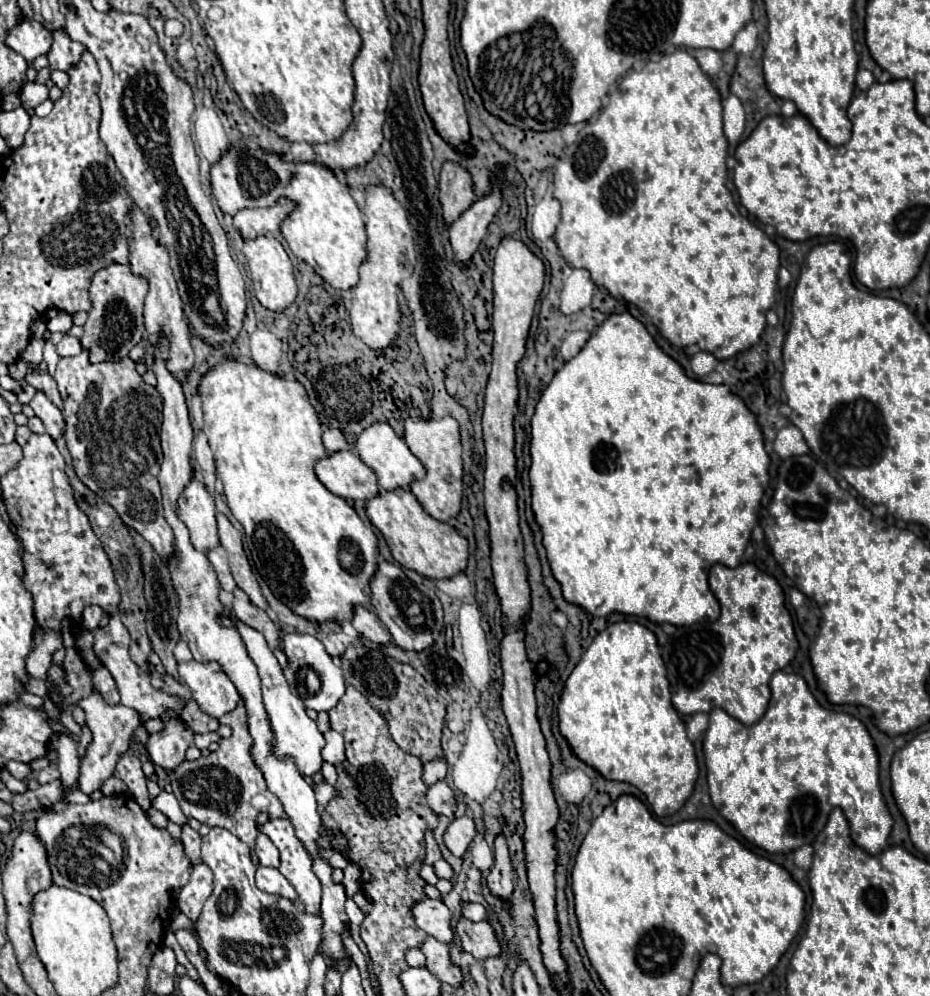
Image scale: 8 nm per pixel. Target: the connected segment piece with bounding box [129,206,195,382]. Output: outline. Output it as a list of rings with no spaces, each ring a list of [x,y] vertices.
[[[131,206],[129,210],[129,218],[133,222],[133,230],[131,230],[131,270],[133,274],[145,278],[149,282],[149,294],[145,296],[145,328],[147,328],[147,340],[151,344],[157,342],[159,338],[159,330],[163,330],[171,342],[171,356],[167,360],[167,368],[183,382],[185,374],[191,370],[193,366],[193,348],[189,342],[189,326],[187,320],[183,316],[183,306],[181,306],[181,298],[177,294],[177,282],[173,278],[173,270],[169,266],[169,252],[165,250],[165,246],[161,246],[161,242],[157,242],[157,238],[153,238],[153,220],[149,218],[149,214],[145,214],[141,208]]]

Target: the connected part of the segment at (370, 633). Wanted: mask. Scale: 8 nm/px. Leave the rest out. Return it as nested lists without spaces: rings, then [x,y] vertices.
[[[355,606],[353,608],[353,618],[351,618],[353,628],[367,640],[379,642],[379,644],[391,644],[391,634],[383,626],[383,622],[371,614],[365,606]]]

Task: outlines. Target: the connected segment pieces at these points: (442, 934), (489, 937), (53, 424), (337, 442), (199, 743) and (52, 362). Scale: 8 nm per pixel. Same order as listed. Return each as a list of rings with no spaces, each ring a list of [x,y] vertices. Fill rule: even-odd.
[[[421,900],[411,906],[411,916],[415,924],[425,930],[429,936],[439,942],[453,942],[453,926],[451,926],[451,910],[441,900]]]
[[[459,918],[455,924],[455,932],[461,940],[461,948],[473,954],[477,960],[485,960],[501,952],[493,928],[487,922],[471,922],[467,918]]]
[[[37,390],[35,396],[33,396],[33,400],[29,402],[29,406],[35,410],[35,416],[43,420],[49,436],[57,438],[57,436],[63,432],[63,428],[65,428],[63,414],[61,414],[61,410],[49,400],[49,396],[47,396],[45,392]]]
[[[329,428],[323,432],[323,444],[325,444],[327,452],[337,452],[337,450],[347,448],[347,440],[345,440],[343,432],[337,428]]]
[[[207,732],[207,734],[193,734],[193,746],[197,746],[199,750],[209,748],[209,744],[219,742],[219,736],[215,732]]]
[[[50,339],[45,341],[45,346],[43,349],[43,360],[47,363],[47,373],[54,377],[56,366],[60,360],[59,355],[56,352],[55,345],[50,341]]]

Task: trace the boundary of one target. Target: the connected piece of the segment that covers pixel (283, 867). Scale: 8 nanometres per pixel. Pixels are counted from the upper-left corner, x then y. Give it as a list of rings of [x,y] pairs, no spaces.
[[[267,820],[263,824],[263,832],[271,838],[281,854],[279,872],[299,892],[297,904],[305,906],[305,911],[309,914],[318,914],[321,882],[317,874],[313,874],[313,862],[309,862],[305,846],[301,846],[301,842],[297,842],[297,836],[293,834],[293,824],[289,820]]]

